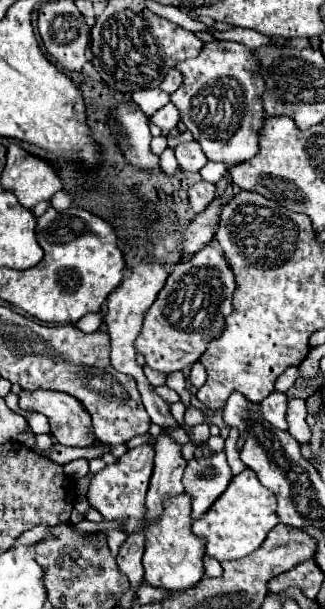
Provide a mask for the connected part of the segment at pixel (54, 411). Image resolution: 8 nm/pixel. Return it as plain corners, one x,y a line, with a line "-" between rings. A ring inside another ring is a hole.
22,391
20,395
20,409
26,411
36,411
36,413
44,413
50,421
52,421
52,435
60,435
60,443
62,445
70,445
70,447
78,447
74,445
74,437
72,435
90,435
92,431
92,419
90,413
84,411
82,403
78,403
78,399
74,399
72,395
66,393
58,393
58,391

